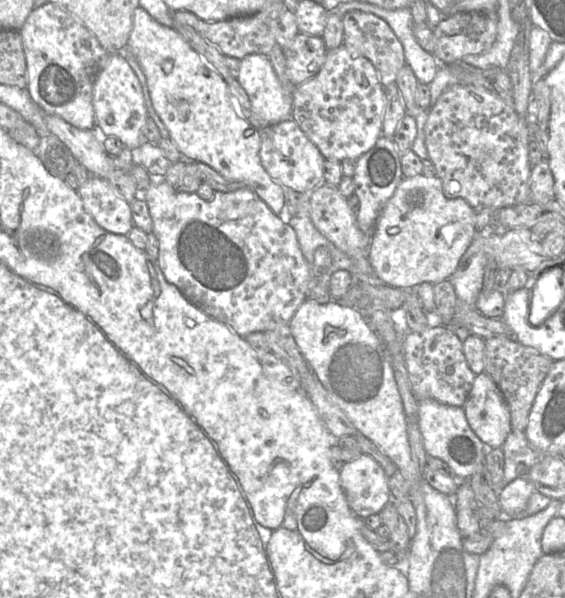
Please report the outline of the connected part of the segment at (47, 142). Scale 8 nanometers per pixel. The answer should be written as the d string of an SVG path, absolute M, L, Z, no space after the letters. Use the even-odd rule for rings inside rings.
M55 135L41 136L33 152L43 166L54 176L64 177L79 164L69 148Z

